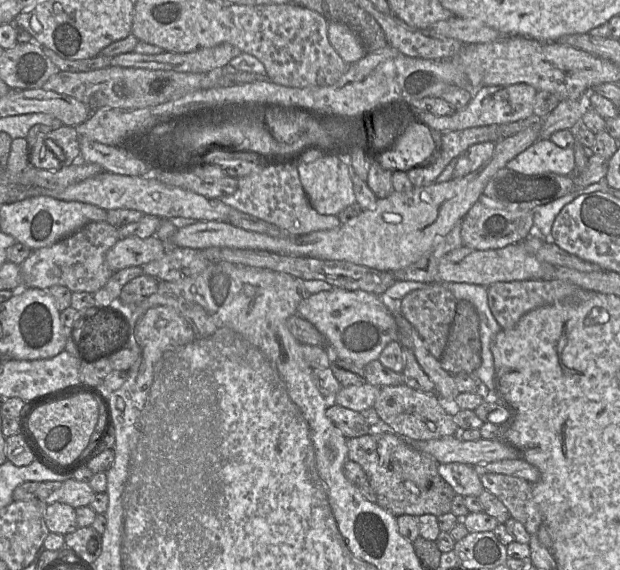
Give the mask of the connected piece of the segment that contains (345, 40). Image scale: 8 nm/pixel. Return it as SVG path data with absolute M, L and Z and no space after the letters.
M330 21L328 38L333 48L347 64L356 63L367 55L359 36L344 23Z

